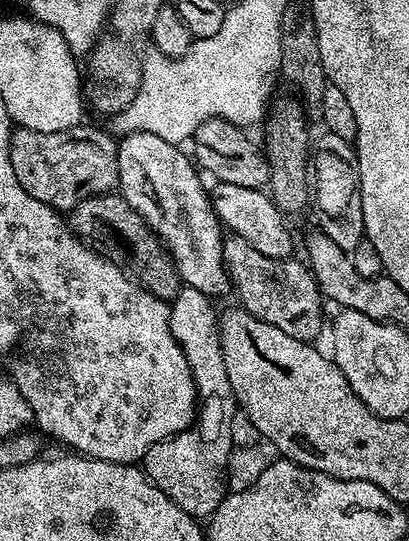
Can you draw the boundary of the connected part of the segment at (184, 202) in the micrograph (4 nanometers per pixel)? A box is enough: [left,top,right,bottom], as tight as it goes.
[117,133,231,299]

